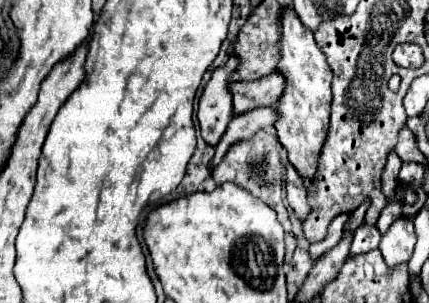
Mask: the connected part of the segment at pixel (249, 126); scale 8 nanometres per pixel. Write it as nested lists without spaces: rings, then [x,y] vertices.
[[[257,108],[253,112],[245,112],[241,116],[235,116],[229,122],[227,132],[223,134],[223,140],[215,148],[215,156],[211,160],[211,166],[219,164],[219,160],[225,156],[225,152],[229,150],[231,144],[235,144],[237,140],[247,140],[249,136],[253,136],[257,130],[261,130],[265,126],[273,126],[275,118],[277,118],[275,108]]]

